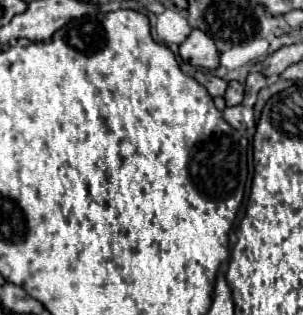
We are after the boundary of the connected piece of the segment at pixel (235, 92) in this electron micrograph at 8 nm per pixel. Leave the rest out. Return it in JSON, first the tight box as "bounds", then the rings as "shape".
{"bounds":[225,81,243,107],"shape":[[[229,81],[227,93],[225,93],[225,101],[227,101],[227,107],[241,105],[241,101],[243,101],[243,85],[237,83],[237,81]]]}

